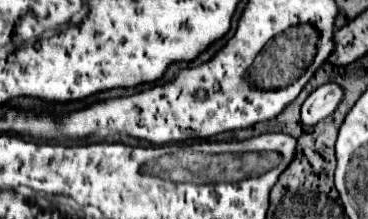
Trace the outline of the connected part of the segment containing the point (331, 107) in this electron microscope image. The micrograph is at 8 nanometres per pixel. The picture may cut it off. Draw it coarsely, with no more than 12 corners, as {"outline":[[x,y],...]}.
{"outline":[[323,84],[301,108],[303,124],[331,116],[345,92],[339,84]]}

